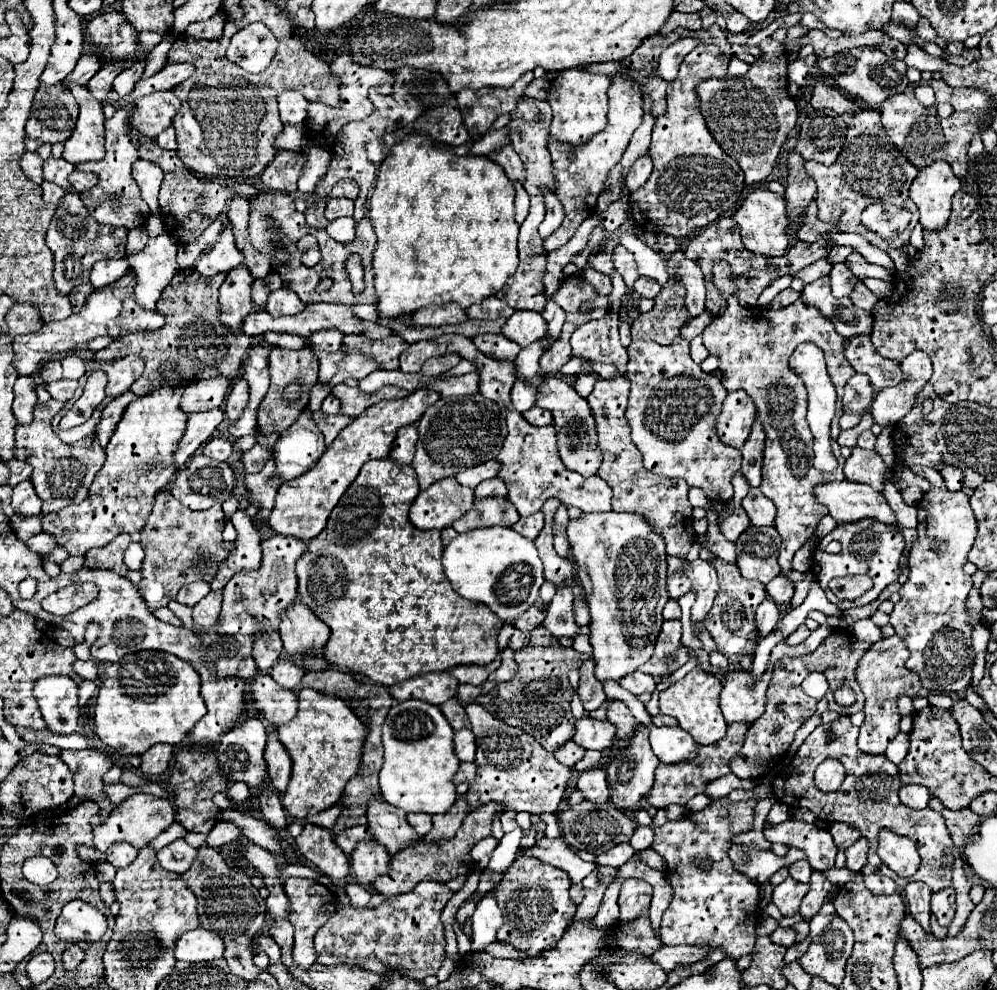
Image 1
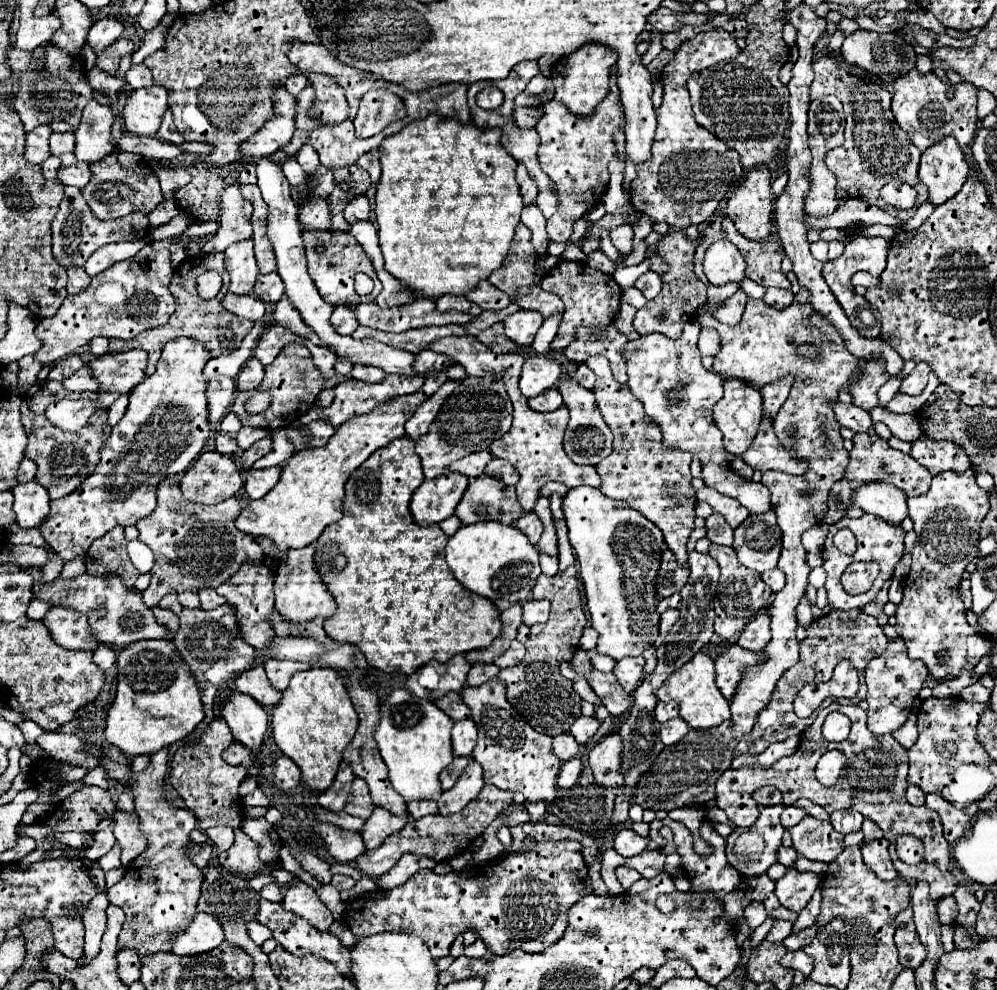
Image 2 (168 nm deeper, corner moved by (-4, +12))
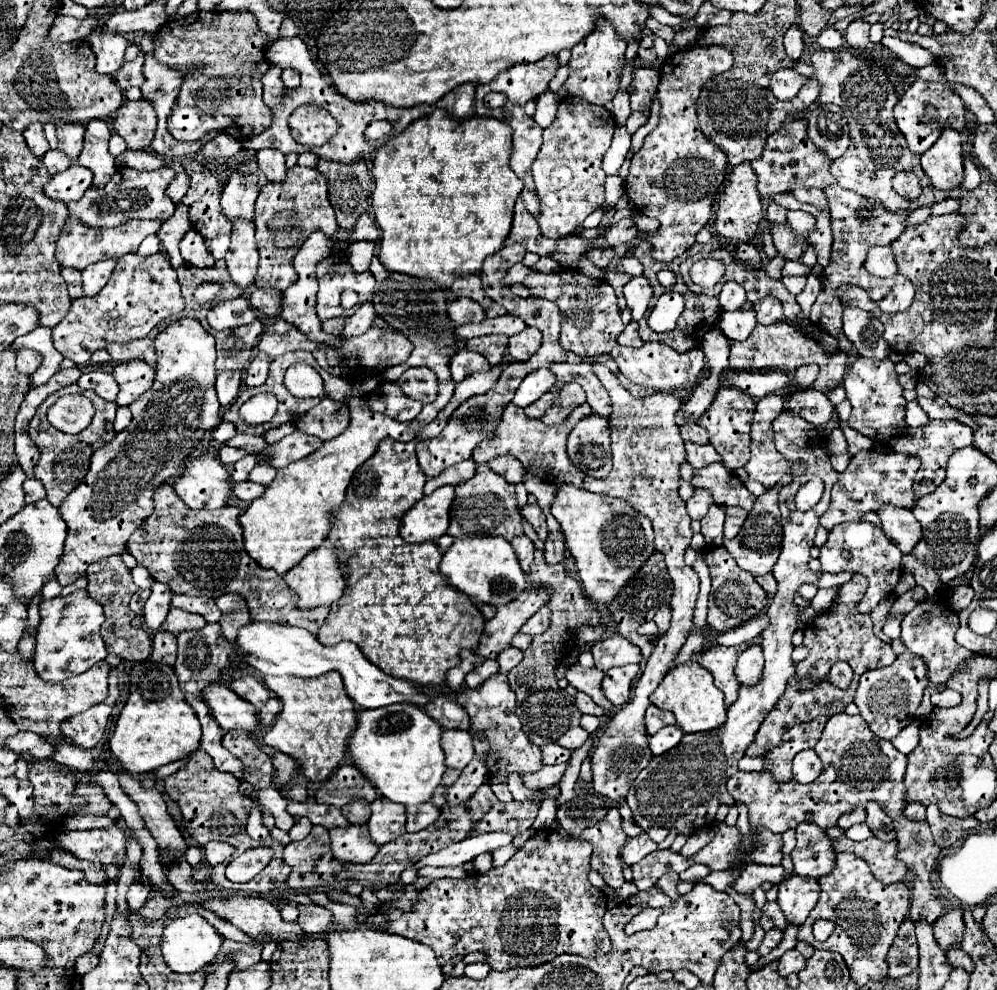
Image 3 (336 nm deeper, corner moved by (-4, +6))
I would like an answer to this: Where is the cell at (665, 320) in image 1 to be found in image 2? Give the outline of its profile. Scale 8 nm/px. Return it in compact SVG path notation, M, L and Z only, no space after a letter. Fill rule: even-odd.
M669 231L661 237L661 241L657 243L655 251L659 257L663 257L665 263L669 263L669 271L661 275L661 281L663 281L663 289L659 293L657 299L653 299L647 309L649 313L647 315L635 315L633 319L633 325L637 329L639 335L649 335L649 333L663 333L671 339L679 339L681 337L681 331L683 331L683 325L693 321L697 317L697 309L701 305L707 303L707 291L705 291L705 283L701 283L695 273L693 273L693 253L697 249L699 241L689 241L685 231ZM659 313L665 313L667 319L657 319Z

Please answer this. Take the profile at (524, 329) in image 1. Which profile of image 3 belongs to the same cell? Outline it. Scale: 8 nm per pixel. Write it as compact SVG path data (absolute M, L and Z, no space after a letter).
M535 327L523 329L515 337L509 337L509 355L515 361L527 361L541 345L541 333Z

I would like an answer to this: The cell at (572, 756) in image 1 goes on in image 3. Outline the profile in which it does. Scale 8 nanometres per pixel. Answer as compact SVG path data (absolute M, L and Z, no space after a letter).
M547 743L541 747L543 751L543 763L545 765L559 765L559 763L567 763L569 757L571 757L571 751L569 749L563 749L561 745L557 743Z

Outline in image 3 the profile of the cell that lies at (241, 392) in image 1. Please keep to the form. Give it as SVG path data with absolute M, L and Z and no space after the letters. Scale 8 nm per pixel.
M257 353L257 357L247 367L245 385L247 387L259 387L259 385L263 385L263 381L267 379L267 371L269 371L269 357L263 355L263 353Z

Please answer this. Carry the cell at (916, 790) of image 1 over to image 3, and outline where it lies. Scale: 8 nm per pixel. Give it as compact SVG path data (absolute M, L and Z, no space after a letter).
M913 801L913 803L907 803L907 807L905 807L905 811L903 811L909 819L917 819L917 821L921 821L921 819L925 819L925 807L923 805L919 805L917 801Z

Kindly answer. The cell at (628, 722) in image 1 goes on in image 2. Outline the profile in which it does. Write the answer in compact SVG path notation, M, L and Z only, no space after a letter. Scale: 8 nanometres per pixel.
M591 671L585 675L587 683L591 685L591 689L597 693L597 697L603 701L603 705L607 707L607 711L611 715L621 715L629 709L631 705L631 697L619 687L617 679L613 673L601 673L601 671Z

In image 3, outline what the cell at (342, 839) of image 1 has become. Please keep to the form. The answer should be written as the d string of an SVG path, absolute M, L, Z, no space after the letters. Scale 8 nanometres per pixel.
M289 803L289 813L295 817L307 817L313 825L321 825L325 829L333 827L347 827L347 819L341 815L341 809L333 805L319 805L319 803Z

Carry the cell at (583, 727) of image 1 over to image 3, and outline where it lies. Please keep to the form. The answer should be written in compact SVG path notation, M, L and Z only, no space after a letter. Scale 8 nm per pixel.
M573 727L573 729L569 729L557 743L563 745L563 747L567 747L567 749L577 749L577 747L581 747L587 739L589 739L589 733L587 733L583 727Z

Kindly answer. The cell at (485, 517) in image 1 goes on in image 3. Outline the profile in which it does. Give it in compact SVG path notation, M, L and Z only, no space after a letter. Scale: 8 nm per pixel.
M479 465L477 475L473 479L469 479L467 483L459 483L455 487L455 501L451 507L451 523L447 533L453 537L501 535L507 541L511 541L517 535L523 535L521 515L517 511L515 487L497 473L493 473L487 465Z

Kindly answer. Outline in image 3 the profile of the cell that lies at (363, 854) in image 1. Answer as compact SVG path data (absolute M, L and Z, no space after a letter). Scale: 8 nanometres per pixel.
M375 799L371 803L371 811L373 813L367 823L367 829L375 845L381 847L405 833L405 807L403 805L387 801L387 799Z

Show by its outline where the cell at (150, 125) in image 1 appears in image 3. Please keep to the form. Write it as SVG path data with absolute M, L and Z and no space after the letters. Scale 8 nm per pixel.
M147 99L125 101L113 121L115 133L119 133L127 149L147 149L155 135L155 107Z

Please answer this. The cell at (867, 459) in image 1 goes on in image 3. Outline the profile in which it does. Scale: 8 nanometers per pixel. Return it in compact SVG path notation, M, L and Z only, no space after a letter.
M859 451L851 457L849 467L839 475L839 481L831 491L831 505L821 517L825 529L833 529L845 521L857 521L867 511L877 511L879 505L891 503L895 507L911 509L915 505L913 481L919 469L919 459L905 453L877 453L877 451Z

